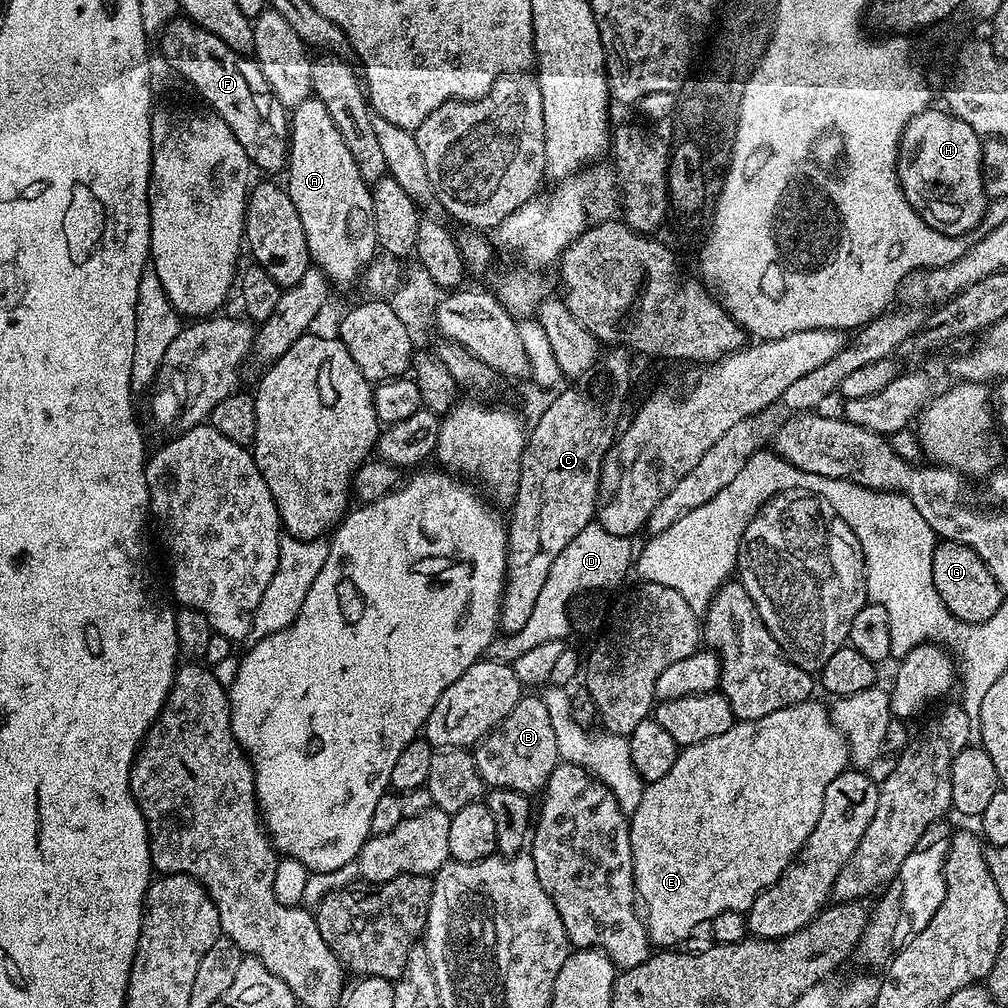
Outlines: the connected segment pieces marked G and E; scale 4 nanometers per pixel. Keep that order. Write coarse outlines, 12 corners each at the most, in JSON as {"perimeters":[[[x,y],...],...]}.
{"perimeters":[[[940,540],[934,586],[946,610],[981,624],[1006,593],[970,546]],[[816,698],[683,749],[628,821],[649,941],[747,913],[848,744]]]}

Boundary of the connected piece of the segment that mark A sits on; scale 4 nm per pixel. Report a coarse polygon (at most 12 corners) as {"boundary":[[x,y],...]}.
{"boundary":[[290,112],[286,191],[344,288],[378,256],[372,189],[334,118]]}

